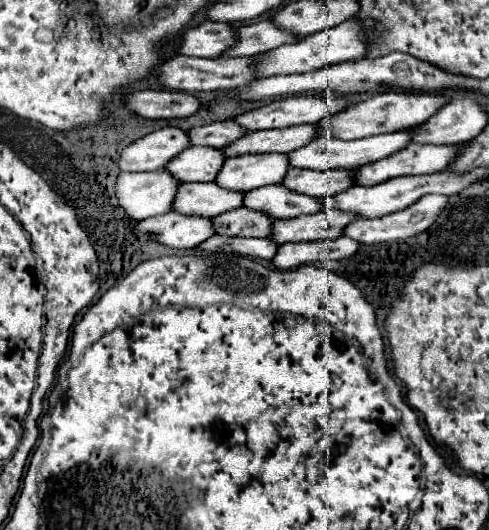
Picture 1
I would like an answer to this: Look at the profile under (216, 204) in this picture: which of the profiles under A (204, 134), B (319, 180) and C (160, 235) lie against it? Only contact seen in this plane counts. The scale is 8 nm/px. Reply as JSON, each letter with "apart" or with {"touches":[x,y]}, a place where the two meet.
{"A":"apart","B":"apart","C":{"touches":[190,214]}}

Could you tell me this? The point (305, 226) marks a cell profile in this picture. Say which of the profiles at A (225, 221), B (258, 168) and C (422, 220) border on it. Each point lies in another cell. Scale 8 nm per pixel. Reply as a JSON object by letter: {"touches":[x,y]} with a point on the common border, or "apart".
{"A":{"touches":[271,228]},"B":"apart","C":{"touches":[348,224]}}

